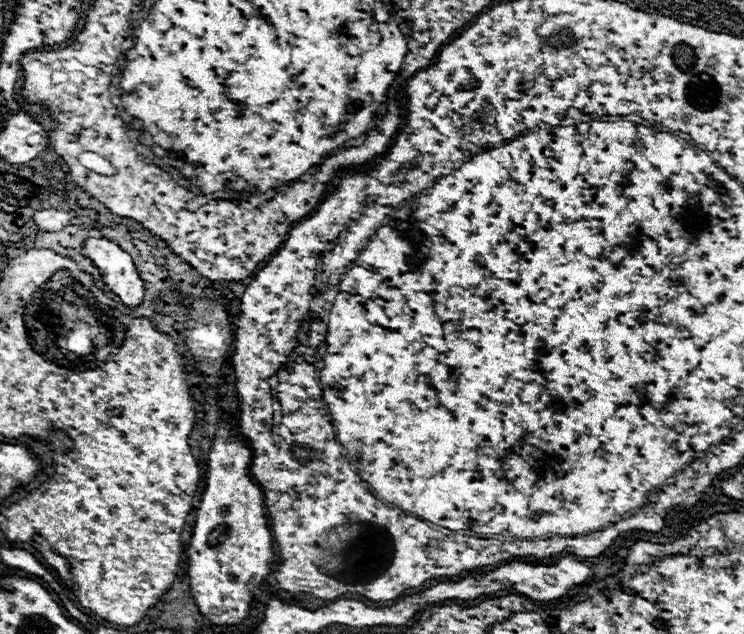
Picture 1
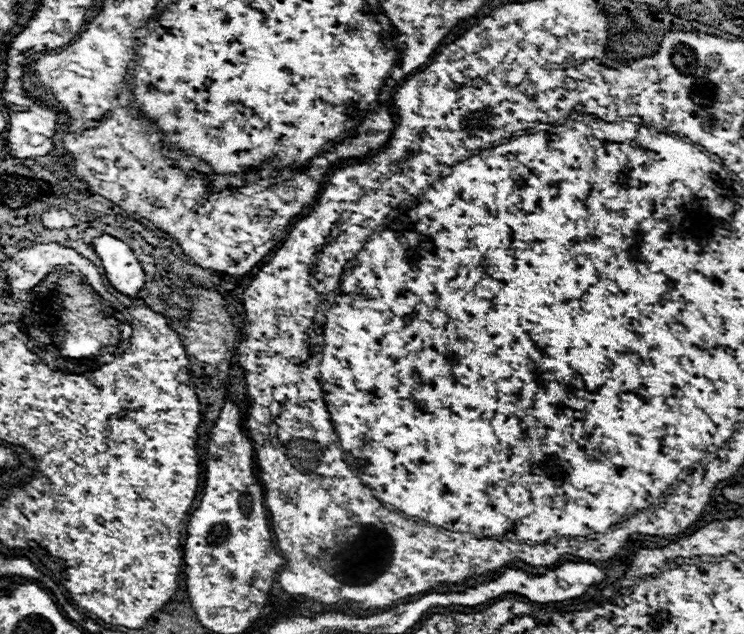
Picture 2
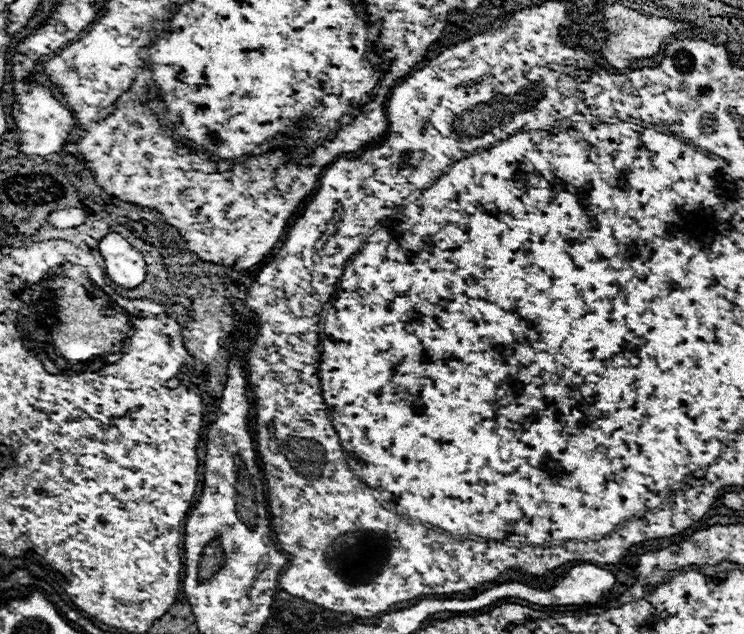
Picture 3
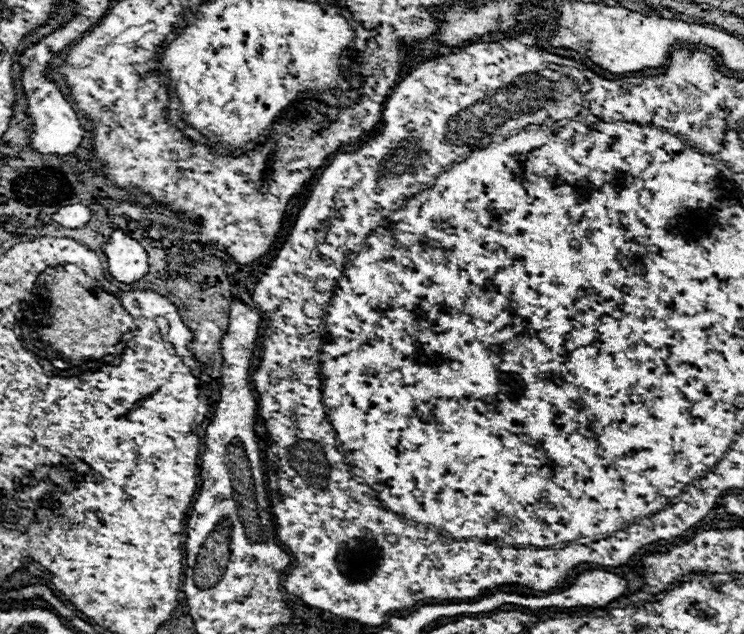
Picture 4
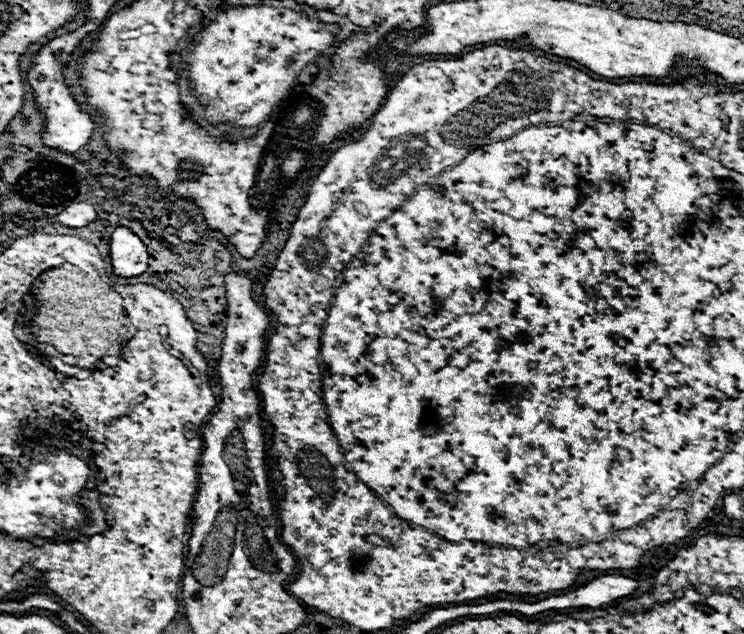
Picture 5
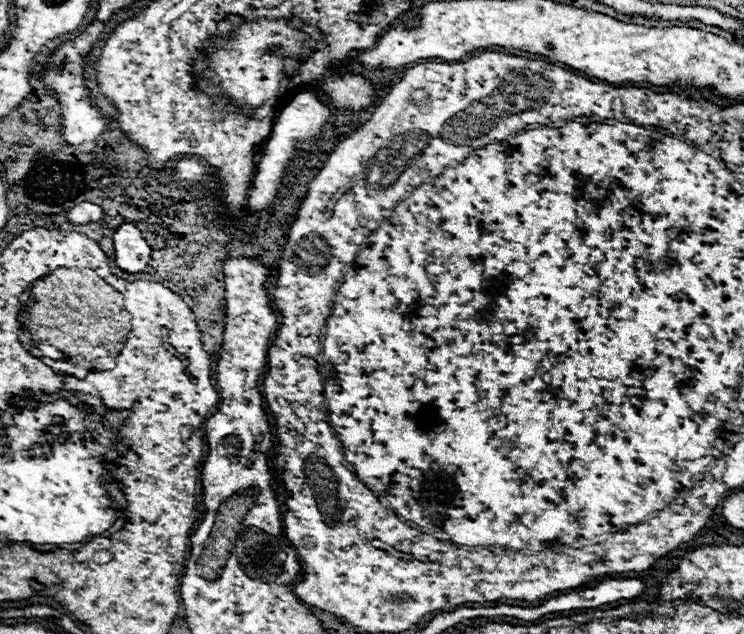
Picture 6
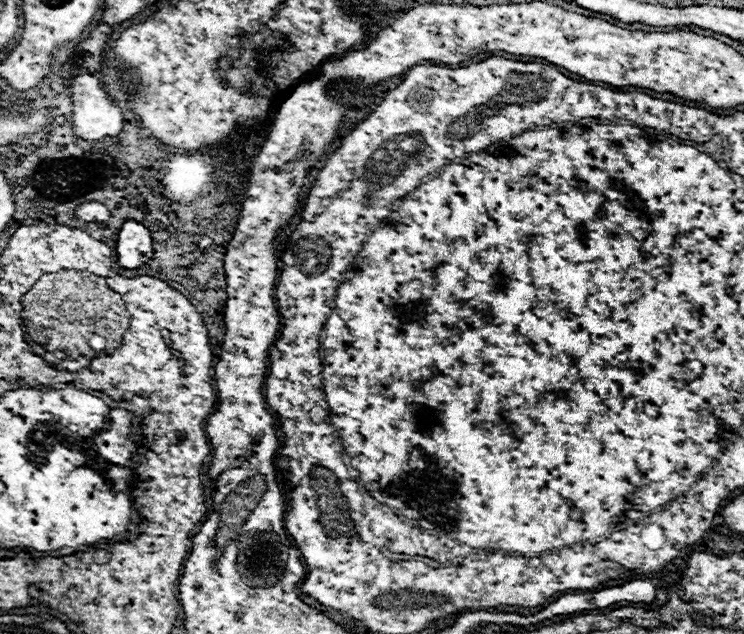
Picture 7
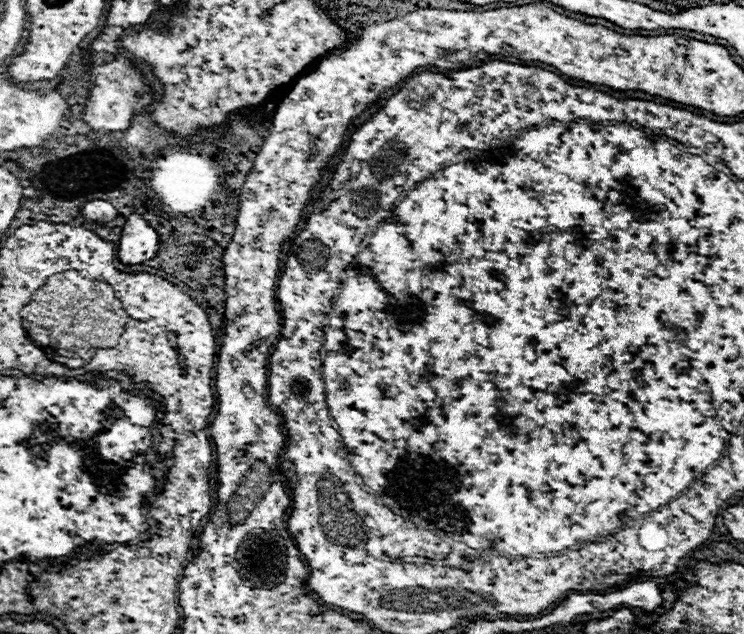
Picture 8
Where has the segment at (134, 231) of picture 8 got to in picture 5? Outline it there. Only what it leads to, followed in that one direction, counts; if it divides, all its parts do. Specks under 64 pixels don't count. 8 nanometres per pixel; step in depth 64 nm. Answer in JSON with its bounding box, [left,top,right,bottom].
[110,226,150,276]

